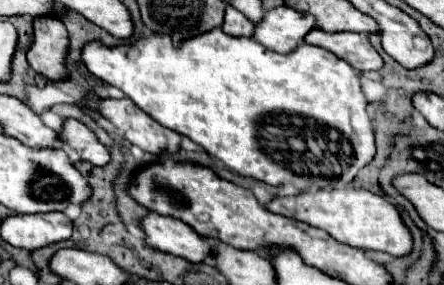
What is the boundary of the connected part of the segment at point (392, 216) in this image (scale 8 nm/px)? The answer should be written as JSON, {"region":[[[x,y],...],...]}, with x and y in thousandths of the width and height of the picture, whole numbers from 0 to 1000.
{"region":[[[777,653],[777,660],[750,660],[745,674],[736,667],[714,667],[714,674],[678,674],[673,688],[624,688],[615,695],[610,716],[601,716],[601,730],[619,751],[637,751],[637,758],[651,758],[651,765],[664,765],[664,772],[678,772],[696,793],[709,793],[709,800],[723,800],[732,814],[741,814],[759,849],[773,849],[782,863],[795,863],[795,870],[813,870],[813,877],[854,877],[854,884],[872,884],[881,898],[917,898],[926,877],[930,877],[930,828],[926,828],[926,807],[917,800],[917,786],[908,779],[899,737],[867,695],[831,674],[831,667],[800,667],[791,653]]]}

